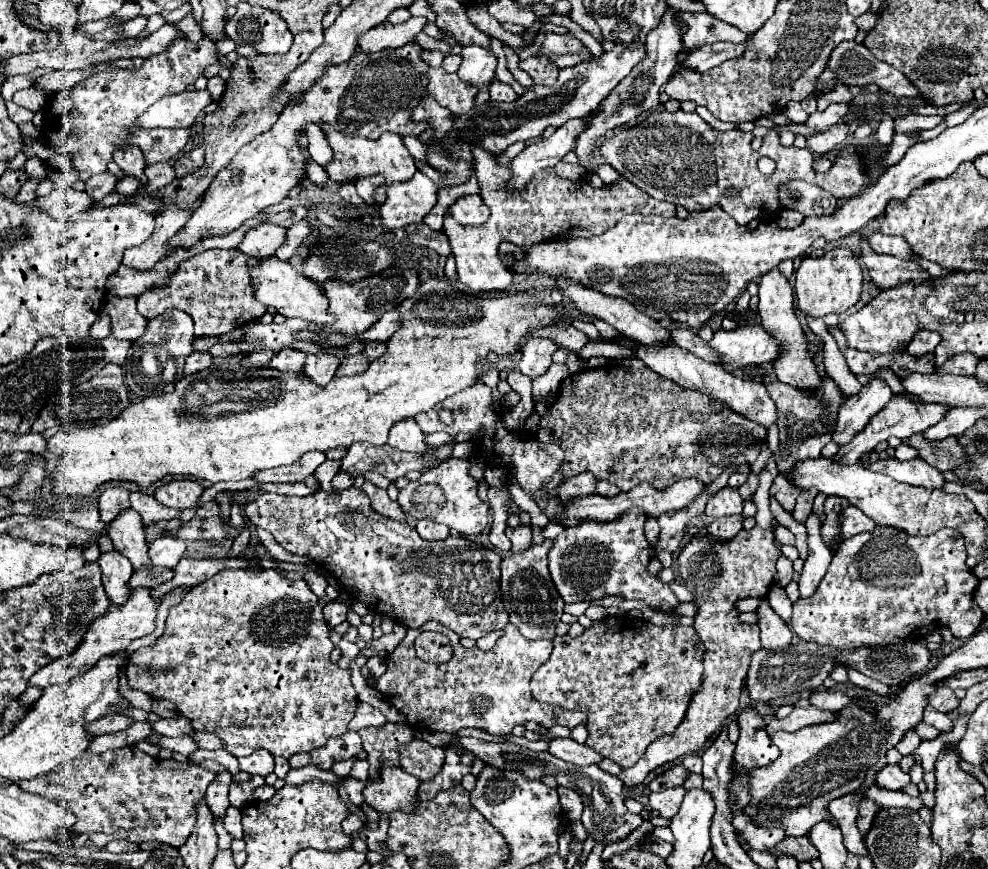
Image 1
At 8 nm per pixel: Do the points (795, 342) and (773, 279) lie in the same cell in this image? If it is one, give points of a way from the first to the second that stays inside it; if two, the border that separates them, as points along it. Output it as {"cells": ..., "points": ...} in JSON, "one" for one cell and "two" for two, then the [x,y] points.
{"cells":"one","points":[[780,315]]}

